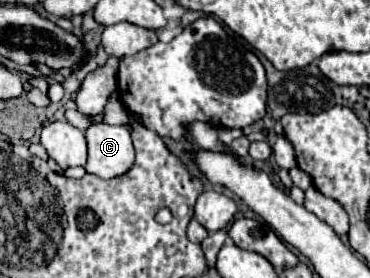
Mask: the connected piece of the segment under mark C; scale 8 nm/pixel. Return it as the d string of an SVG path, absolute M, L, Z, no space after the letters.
M91 124L85 138L89 152L85 170L89 174L99 178L115 178L133 166L135 152L127 126Z

